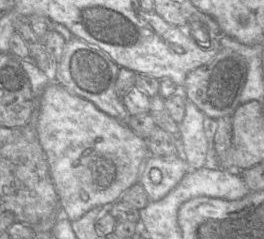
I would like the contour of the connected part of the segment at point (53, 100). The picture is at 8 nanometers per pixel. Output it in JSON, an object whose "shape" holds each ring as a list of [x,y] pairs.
{"shape":[[[52,81],[40,98],[37,136],[46,154],[50,174],[57,190],[63,216],[70,222],[80,219],[89,210],[113,204],[122,194],[139,182],[144,162],[149,157],[147,141],[128,125],[101,111],[89,100]]]}

